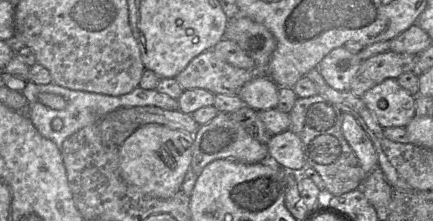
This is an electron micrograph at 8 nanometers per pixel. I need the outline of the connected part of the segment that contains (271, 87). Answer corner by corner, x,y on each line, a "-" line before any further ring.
258,75
243,85
238,96
256,111
274,109
279,101
279,88
268,75

